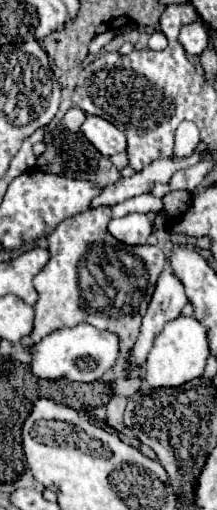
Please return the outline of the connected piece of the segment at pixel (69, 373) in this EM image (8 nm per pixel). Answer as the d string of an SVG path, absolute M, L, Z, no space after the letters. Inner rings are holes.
M80 324L74 328L62 328L48 334L40 344L32 348L34 360L30 364L32 372L40 378L56 380L76 380L76 382L96 382L100 380L116 362L118 358L118 338L108 330L96 330L94 326Z

